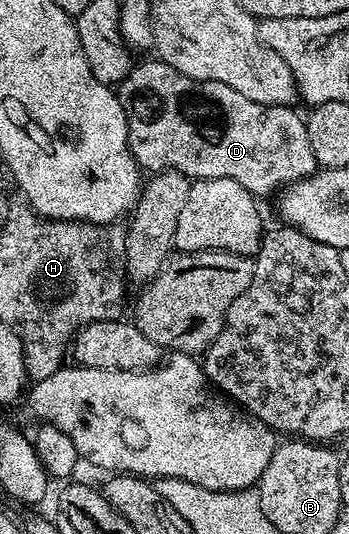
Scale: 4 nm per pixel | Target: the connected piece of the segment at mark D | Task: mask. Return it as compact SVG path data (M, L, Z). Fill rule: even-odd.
M149 57L146 63L138 62L130 71L129 76L122 79L116 88L119 101L123 105L123 113L127 113L127 129L129 130L129 152L133 154L133 160L137 162L138 167L149 173L159 171L178 171L188 177L189 180L195 179L214 179L215 177L227 177L231 181L239 181L243 189L247 189L252 195L264 197L274 191L280 192L291 183L297 183L301 179L308 179L314 171L318 170L315 161L315 153L311 153L311 140L307 137L307 125L303 115L293 111L292 106L287 107L268 107L259 101L251 101L251 97L243 97L243 93L235 93L231 85L219 85L219 81L203 81L202 79L192 79L179 69L161 62L160 58Z

